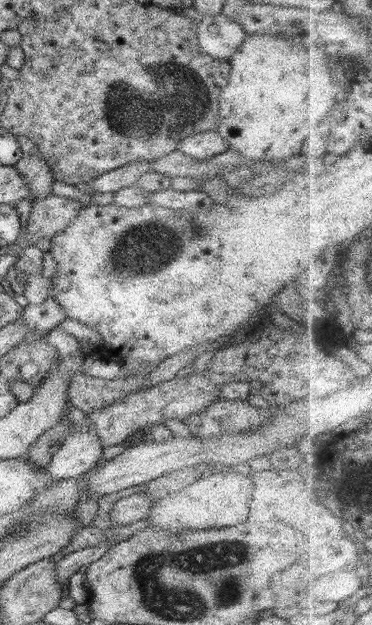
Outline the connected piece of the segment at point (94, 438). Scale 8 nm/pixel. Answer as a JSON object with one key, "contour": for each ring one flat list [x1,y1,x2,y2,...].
{"contour":[[72,406,68,421,76,426,76,431,68,435,50,460,48,475,54,480,79,478,102,461,104,447,100,435,96,435,96,427,87,421,87,414]]}

